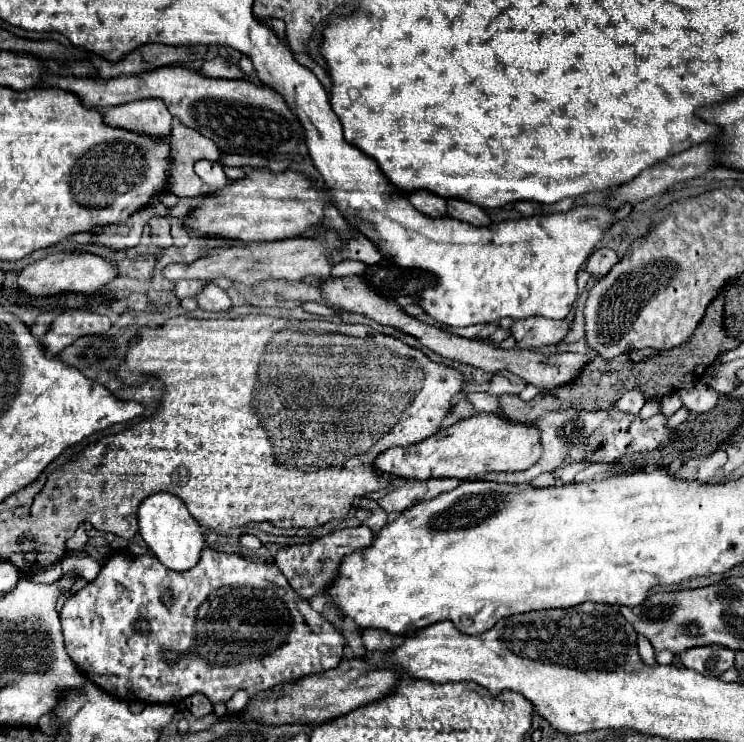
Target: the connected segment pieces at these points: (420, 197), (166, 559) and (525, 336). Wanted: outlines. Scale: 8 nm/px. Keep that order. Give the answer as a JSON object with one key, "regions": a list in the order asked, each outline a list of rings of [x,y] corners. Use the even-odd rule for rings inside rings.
{"regions":[[[[419,189],[419,191],[411,191],[409,193],[409,201],[415,205],[417,211],[425,213],[425,215],[431,215],[431,217],[439,217],[439,215],[445,215],[447,211],[447,203],[443,197],[431,193],[431,191],[425,191],[425,189]]],[[[163,491],[149,495],[139,505],[137,523],[139,523],[139,535],[143,537],[143,541],[157,555],[157,559],[163,565],[167,565],[169,569],[185,571],[185,569],[191,569],[195,565],[195,561],[199,561],[199,553],[203,547],[205,535],[203,535],[203,529],[199,527],[199,523],[193,521],[185,503],[179,497],[175,497],[171,493],[163,493]]],[[[527,317],[513,323],[511,333],[517,339],[519,349],[533,349],[549,343],[559,343],[571,333],[573,323],[569,319],[545,319],[545,317]]]]}

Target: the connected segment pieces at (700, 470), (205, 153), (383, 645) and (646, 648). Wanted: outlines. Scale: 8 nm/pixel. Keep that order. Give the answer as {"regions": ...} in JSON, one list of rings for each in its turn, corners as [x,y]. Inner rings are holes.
{"regions":[[[[719,449],[719,451],[715,451],[715,453],[707,455],[707,457],[693,457],[693,459],[689,459],[675,473],[679,477],[687,477],[687,479],[709,481],[709,479],[717,477],[717,473],[721,471],[721,467],[725,463],[727,463],[727,453],[723,449]]],[[[175,121],[171,129],[171,181],[169,191],[181,197],[199,197],[203,191],[203,181],[195,175],[193,163],[199,159],[217,161],[221,155],[219,147],[197,133],[191,127]]],[[[361,629],[361,639],[367,651],[391,651],[403,643],[403,635],[393,635],[383,629]]],[[[639,637],[637,639],[637,647],[639,647],[639,657],[645,665],[657,665],[657,659],[655,659],[655,651],[651,647],[651,643],[645,639],[645,637]]]]}

